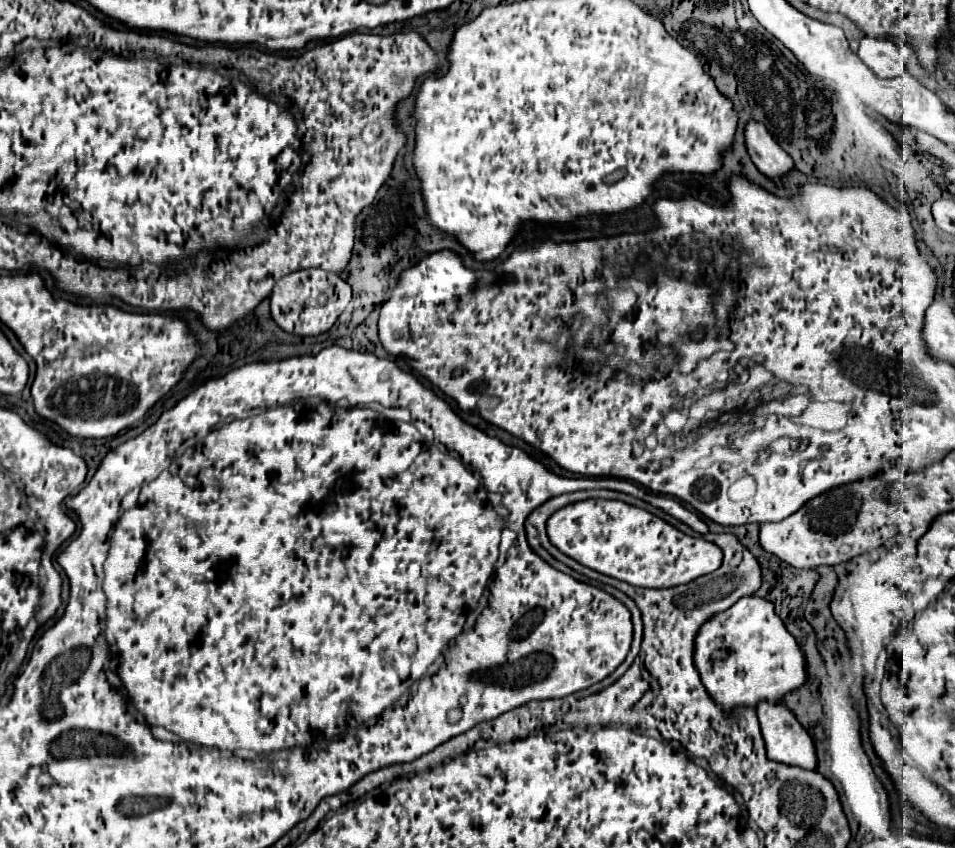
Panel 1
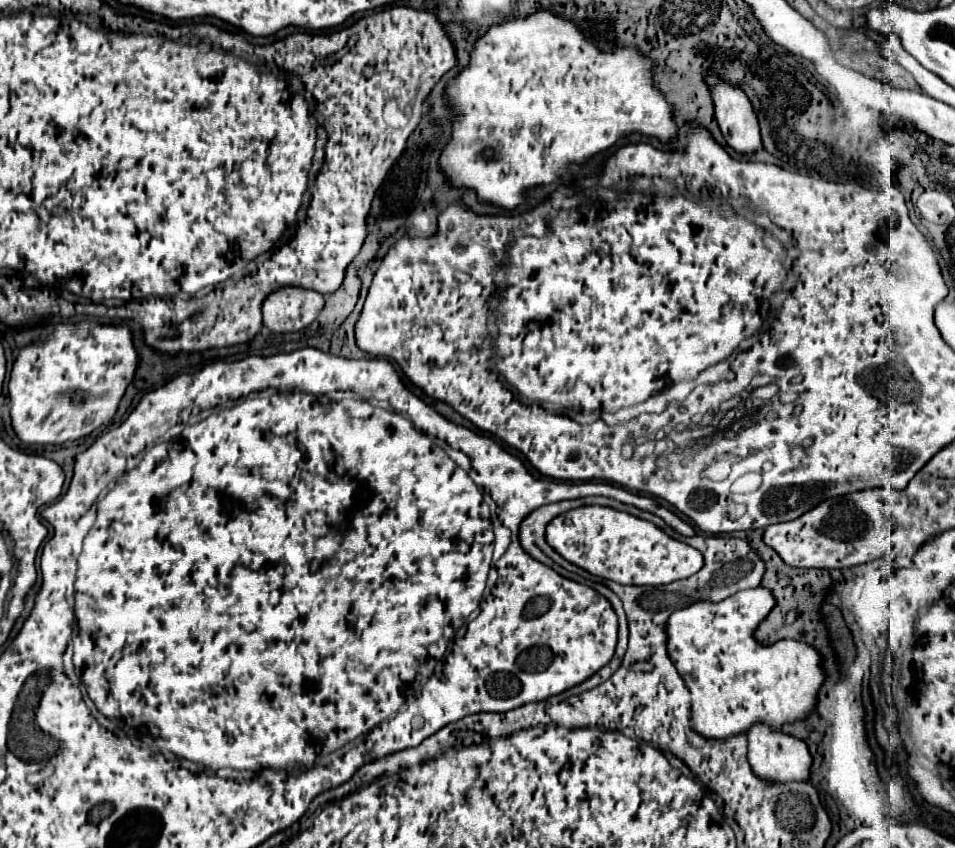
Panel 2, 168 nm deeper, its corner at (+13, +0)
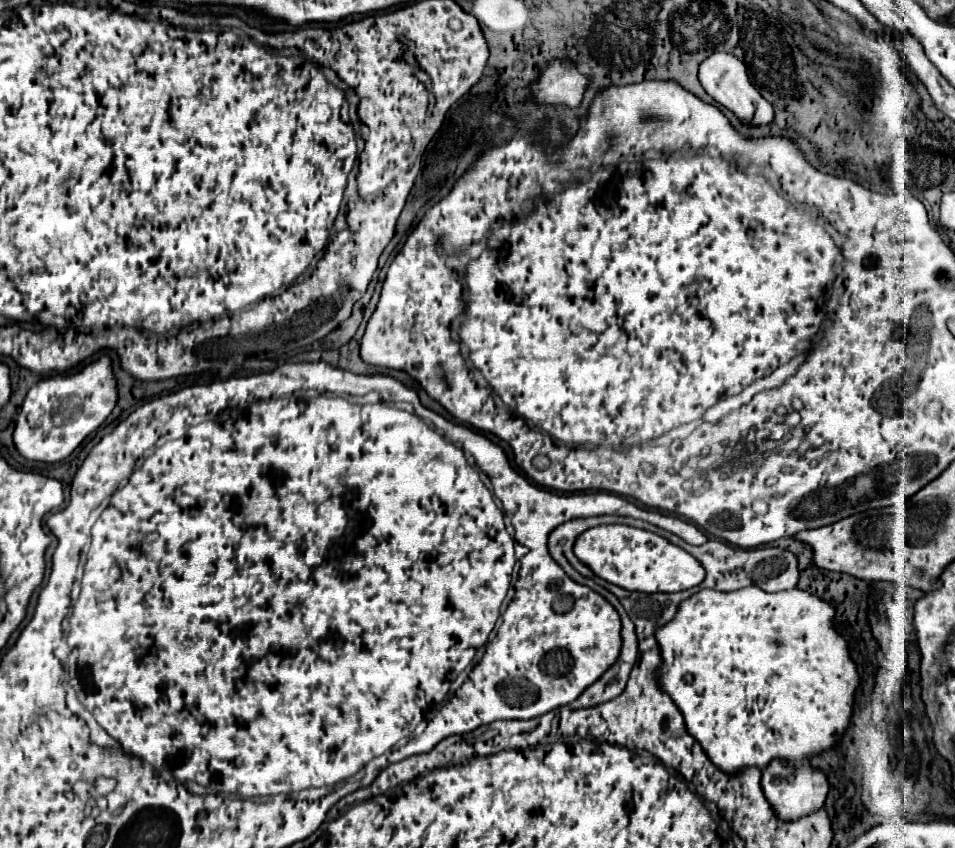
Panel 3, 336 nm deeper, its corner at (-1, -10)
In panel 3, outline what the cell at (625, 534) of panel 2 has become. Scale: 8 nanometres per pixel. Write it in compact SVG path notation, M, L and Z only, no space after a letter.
M622 524L588 528L576 538L574 554L598 578L634 592L682 592L702 584L706 578L704 566L680 546L674 546L654 532Z

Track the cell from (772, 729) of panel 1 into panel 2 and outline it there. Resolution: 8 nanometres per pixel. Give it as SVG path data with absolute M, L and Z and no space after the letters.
M756 724L748 732L748 762L758 778L770 784L786 784L786 782L806 782L810 778L812 756L802 740L788 734L780 734L778 730L766 724Z

